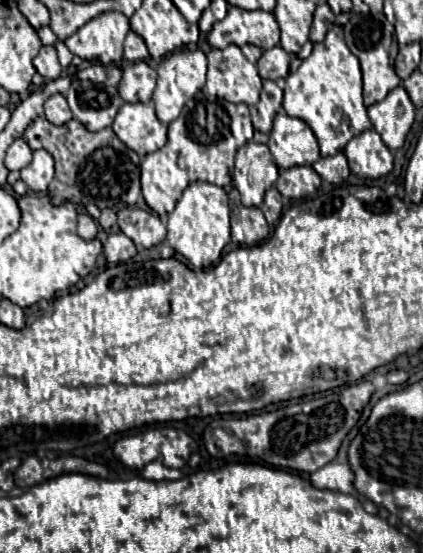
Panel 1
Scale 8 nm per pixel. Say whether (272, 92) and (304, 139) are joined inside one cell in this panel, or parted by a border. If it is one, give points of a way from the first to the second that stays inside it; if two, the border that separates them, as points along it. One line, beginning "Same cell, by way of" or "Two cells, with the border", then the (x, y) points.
Two cells, with the border (269, 134), (272, 131), (274, 118), (276, 117), (276, 114), (282, 110)

